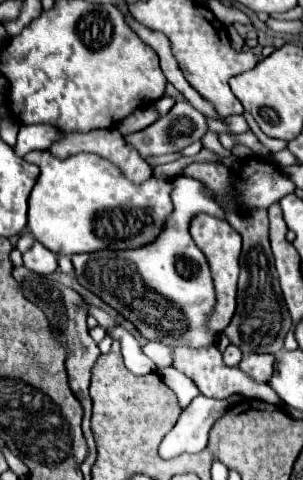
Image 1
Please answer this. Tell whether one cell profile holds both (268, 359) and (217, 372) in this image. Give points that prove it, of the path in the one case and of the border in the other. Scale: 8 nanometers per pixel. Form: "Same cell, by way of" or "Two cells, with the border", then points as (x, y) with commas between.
Two cells, with the border (239, 367), (244, 372), (247, 372), (254, 380), (263, 383), (270, 383)

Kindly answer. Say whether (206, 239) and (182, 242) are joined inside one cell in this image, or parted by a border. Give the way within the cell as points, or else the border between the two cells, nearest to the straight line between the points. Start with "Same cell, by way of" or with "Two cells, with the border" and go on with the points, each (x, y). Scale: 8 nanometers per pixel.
Two cells, with the border (209, 319), (216, 304), (214, 281), (208, 259), (194, 242), (189, 227), (195, 217), (203, 214), (215, 216), (220, 220), (226, 220)

